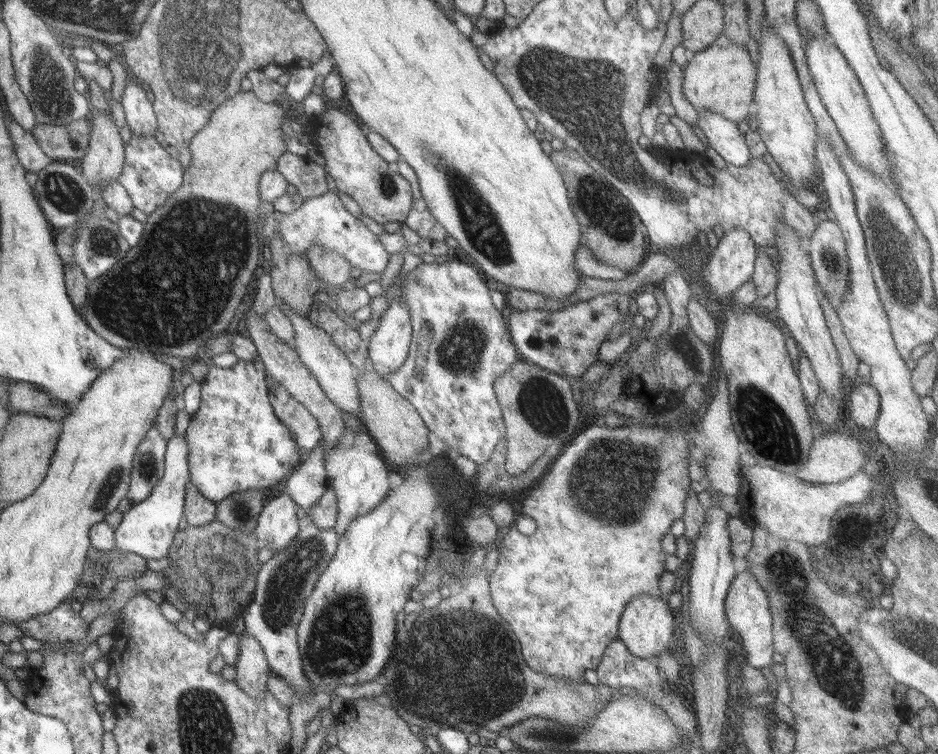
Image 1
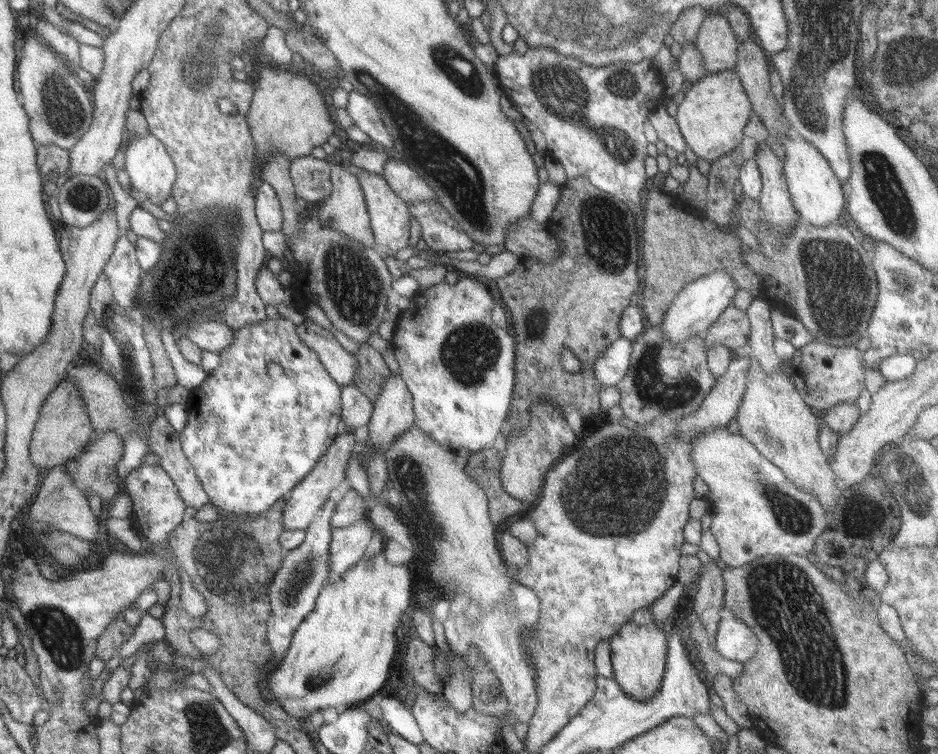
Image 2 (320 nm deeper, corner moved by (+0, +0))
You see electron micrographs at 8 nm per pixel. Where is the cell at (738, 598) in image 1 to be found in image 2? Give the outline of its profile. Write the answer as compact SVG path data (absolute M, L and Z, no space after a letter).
M735 615L730 619L721 619L715 633L714 649L727 660L744 664L758 650L758 637Z

